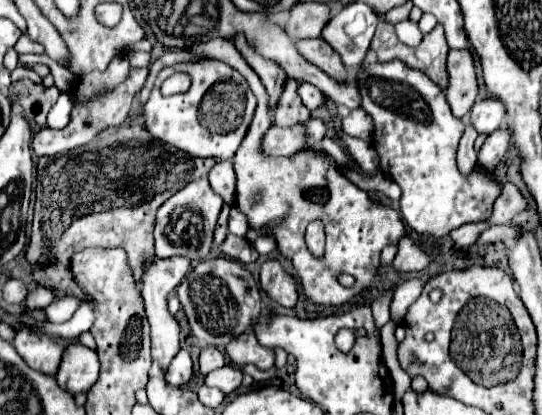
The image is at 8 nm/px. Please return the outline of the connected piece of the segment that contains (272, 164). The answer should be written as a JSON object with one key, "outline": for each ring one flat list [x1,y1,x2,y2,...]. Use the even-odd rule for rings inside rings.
{"outline":[[223,38,197,42,197,46,185,46,185,50,191,54,205,54,205,58,223,60,233,66,247,78,257,98,253,122,233,158,237,174,235,206,247,216,249,228,257,230,259,236,271,236,275,240,279,254,295,266,295,276,301,282,301,292,307,302,317,306,341,306,353,296,361,296,377,278,381,250,389,244,397,246,399,240,407,236,407,228,399,212,383,202,371,200,365,190,357,188,339,170,335,158,317,146,299,150,289,158,273,158,265,154,261,150,261,138,273,126,273,118,269,118,269,94,265,94,265,86,261,86,259,76,249,68,235,46],[275,220,281,222,269,228],[313,220,321,220,325,224,327,242,321,258,313,256,305,242,305,228],[341,274,355,276,357,284,353,288,341,286]]}

